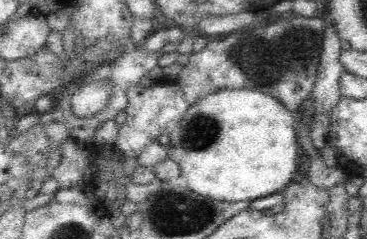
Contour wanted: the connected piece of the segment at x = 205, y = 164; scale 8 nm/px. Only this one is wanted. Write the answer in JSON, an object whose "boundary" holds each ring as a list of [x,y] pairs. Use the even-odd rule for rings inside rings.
{"boundary":[[[224,88],[205,95],[187,109],[187,112],[181,117],[179,126],[170,133],[167,146],[168,156],[180,166],[181,182],[196,194],[214,197],[220,201],[254,201],[258,197],[266,197],[277,192],[286,193],[287,188],[292,183],[292,177],[297,172],[298,158],[302,155],[300,146],[296,142],[298,141],[297,128],[294,125],[296,125],[296,119],[294,119],[293,111],[288,111],[288,108],[284,107],[280,100],[270,97],[270,95],[264,95],[264,92],[252,91],[252,89],[248,91],[248,89],[229,90]]]}

